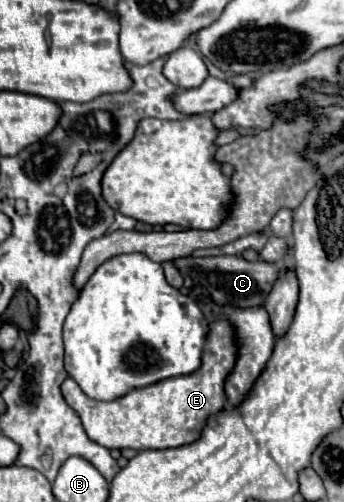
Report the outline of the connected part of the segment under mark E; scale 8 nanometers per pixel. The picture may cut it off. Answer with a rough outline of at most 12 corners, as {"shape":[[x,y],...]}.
{"shape":[[216,303],[198,371],[90,399],[64,399],[108,449],[182,447],[224,409],[236,333]]}

